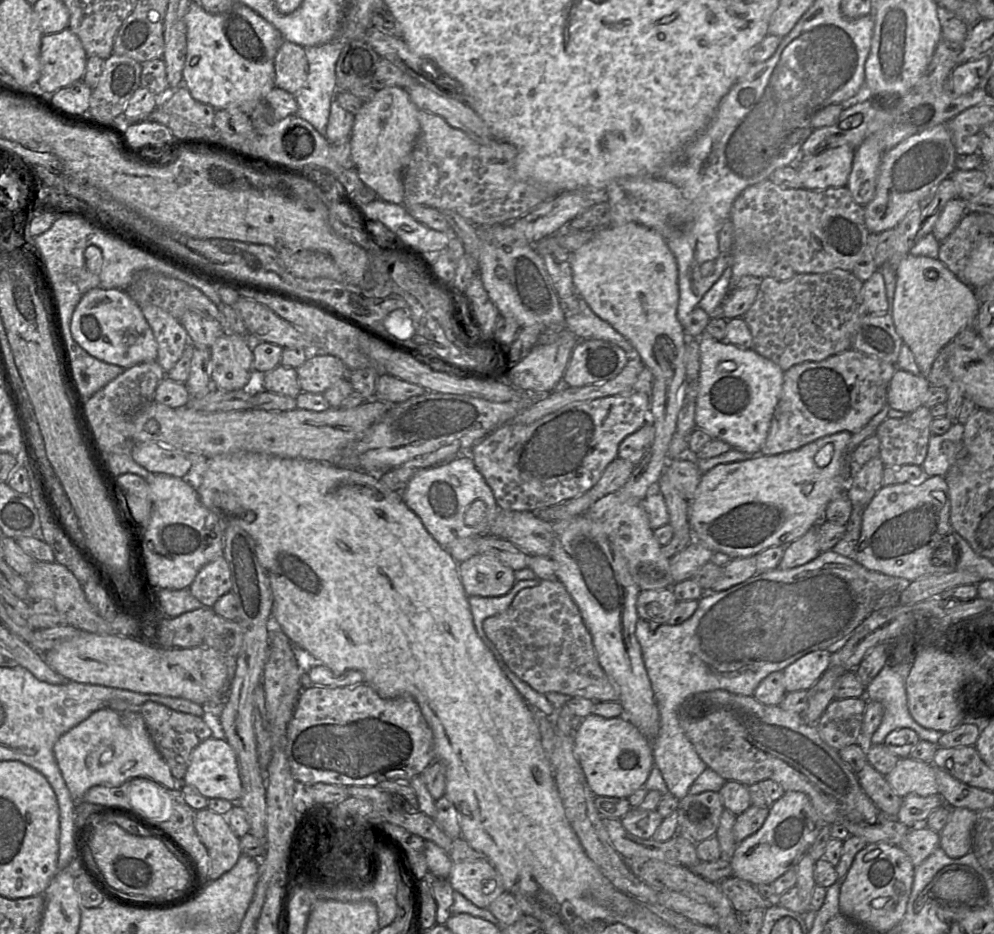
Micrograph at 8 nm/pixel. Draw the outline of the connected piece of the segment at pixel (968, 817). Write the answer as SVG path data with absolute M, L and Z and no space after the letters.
M951 808L949 821L939 832L940 847L951 858L959 858L972 850L977 812L968 808Z

